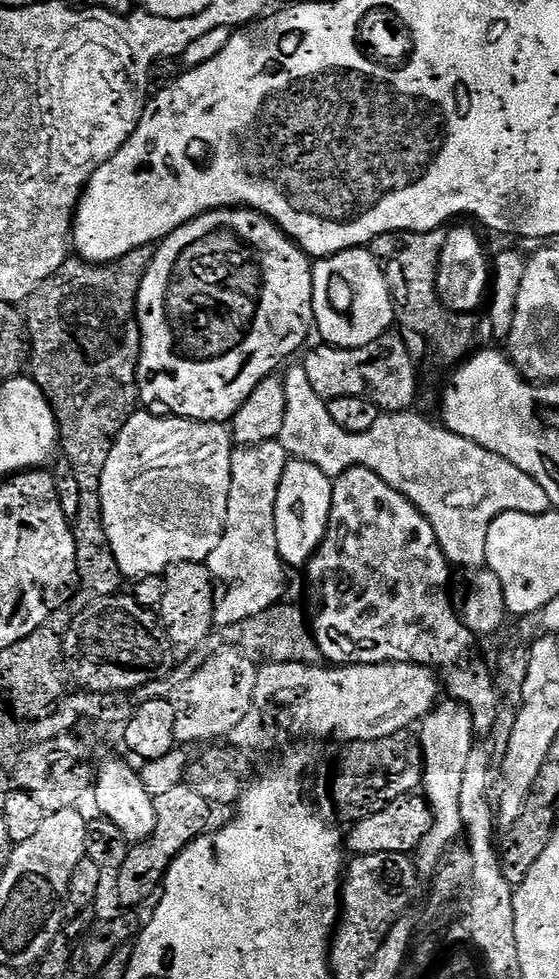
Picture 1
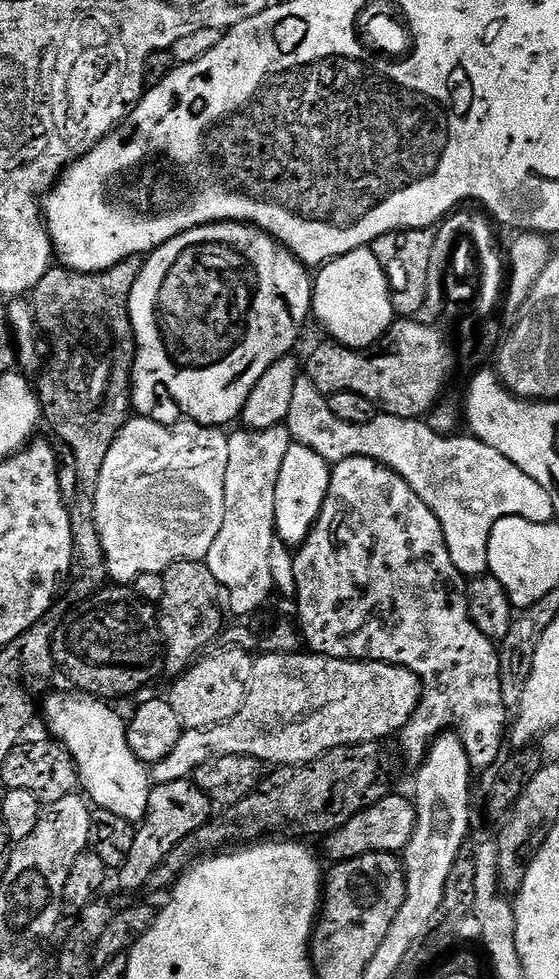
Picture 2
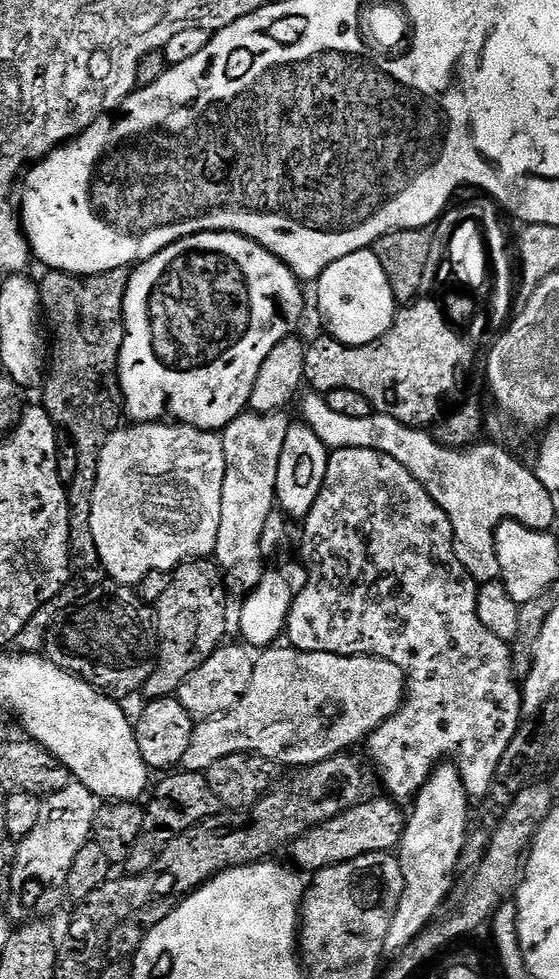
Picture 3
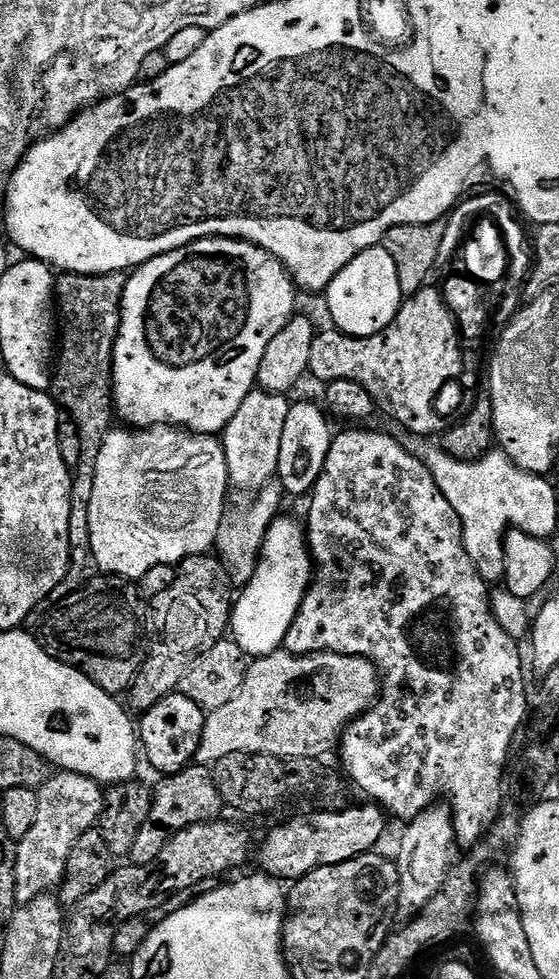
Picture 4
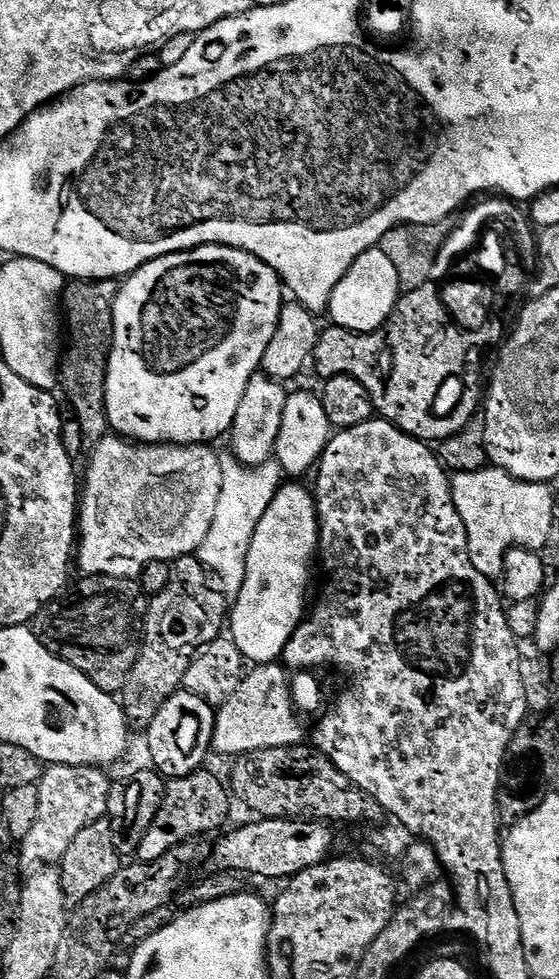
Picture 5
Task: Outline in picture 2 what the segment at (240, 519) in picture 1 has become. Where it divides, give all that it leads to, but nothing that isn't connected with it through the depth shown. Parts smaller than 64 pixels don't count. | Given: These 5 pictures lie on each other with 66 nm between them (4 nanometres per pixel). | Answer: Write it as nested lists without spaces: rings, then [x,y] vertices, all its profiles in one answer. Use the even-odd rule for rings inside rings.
[[[284,426],[239,431],[228,436],[226,518],[222,518],[222,530],[210,546],[206,563],[226,593],[230,612],[232,607],[234,615],[248,616],[258,611],[272,592],[272,547],[278,544],[276,487],[282,458],[294,441]]]

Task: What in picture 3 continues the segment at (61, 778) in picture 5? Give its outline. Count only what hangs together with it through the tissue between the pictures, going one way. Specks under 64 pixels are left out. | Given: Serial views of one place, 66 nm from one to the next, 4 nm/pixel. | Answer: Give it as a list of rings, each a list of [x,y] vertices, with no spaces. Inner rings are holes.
[[[75,782],[68,784],[66,790],[58,790],[41,799],[38,826],[34,826],[34,830],[30,830],[30,834],[26,834],[26,838],[19,841],[12,877],[6,885],[10,919],[16,920],[15,922],[44,922],[49,919],[51,912],[59,910],[60,903],[65,903],[70,866],[74,866],[78,850],[82,850],[82,846],[86,846],[93,839],[97,811],[98,797],[86,790],[86,786]]]

